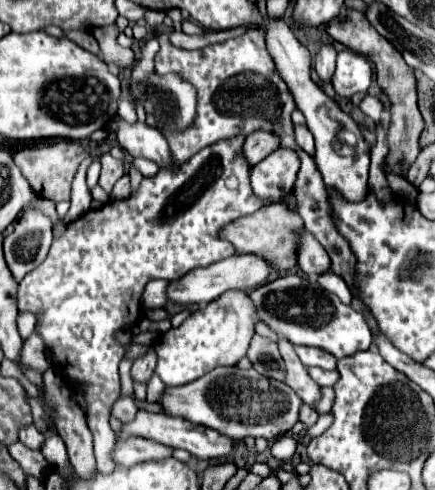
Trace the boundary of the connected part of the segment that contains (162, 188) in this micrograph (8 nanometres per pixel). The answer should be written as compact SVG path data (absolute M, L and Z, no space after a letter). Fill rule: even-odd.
M234 137L234 141L214 143L198 151L178 169L160 171L154 177L142 179L140 187L126 199L114 199L64 225L64 233L60 239L54 239L44 263L30 271L18 285L18 309L30 311L36 317L38 335L50 351L56 371L64 377L64 381L78 383L84 391L88 427L94 433L94 455L98 471L102 473L112 473L116 467L110 459L116 433L108 423L112 405L120 395L118 363L124 355L124 345L116 339L116 333L130 329L138 321L142 313L140 299L150 281L178 281L192 269L236 255L234 245L220 239L220 231L228 223L264 207L264 201L258 201L250 189L250 165L242 161L242 141L244 137Z

